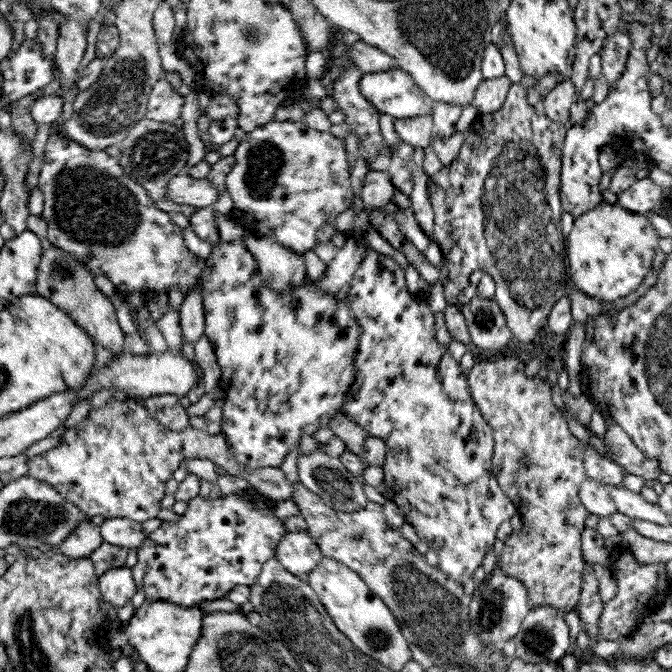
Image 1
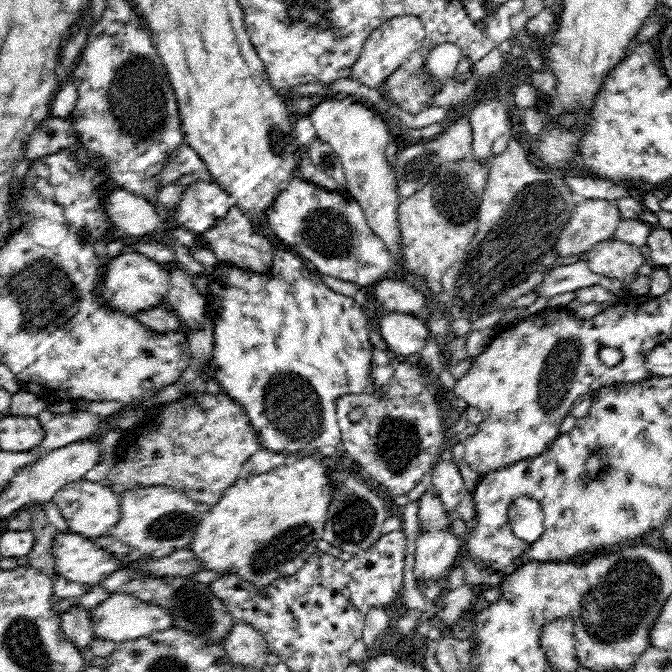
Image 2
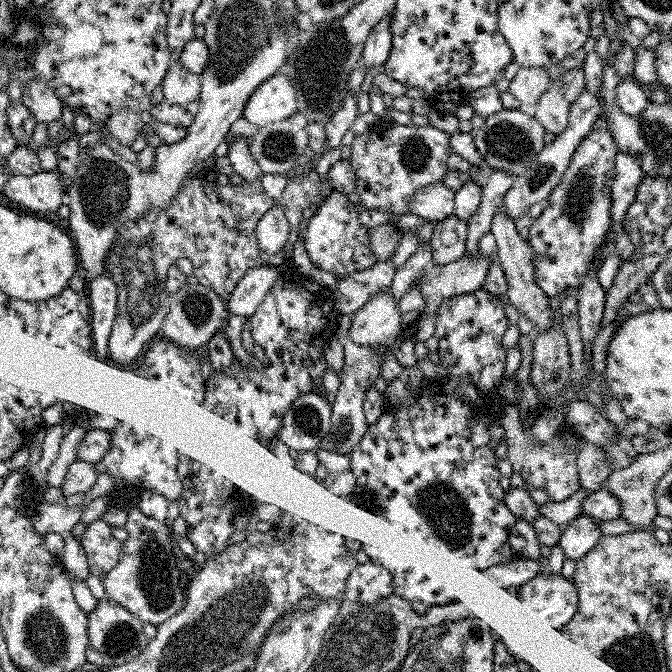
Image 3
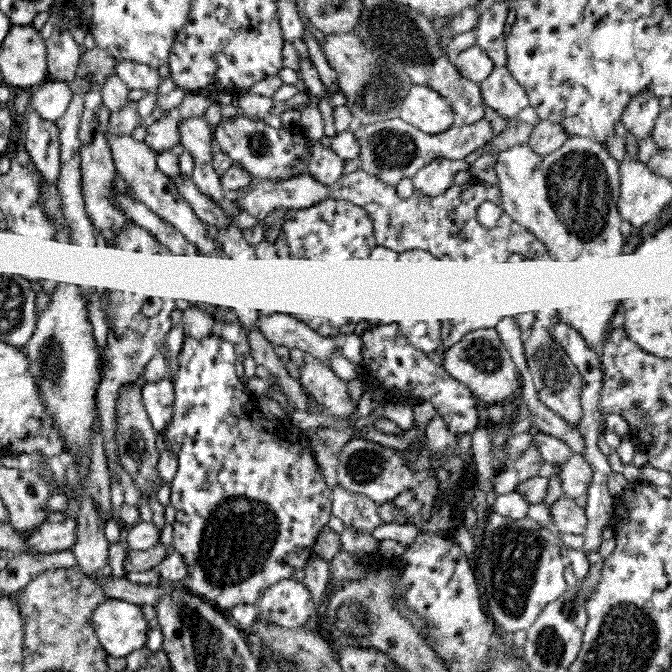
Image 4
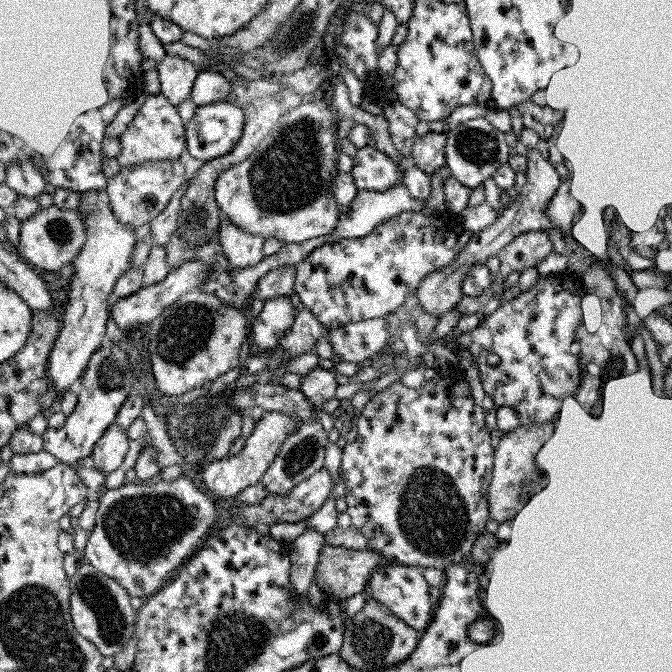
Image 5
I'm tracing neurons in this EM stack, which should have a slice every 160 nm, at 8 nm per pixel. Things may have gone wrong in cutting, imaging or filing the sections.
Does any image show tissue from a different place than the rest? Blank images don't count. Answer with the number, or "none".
2

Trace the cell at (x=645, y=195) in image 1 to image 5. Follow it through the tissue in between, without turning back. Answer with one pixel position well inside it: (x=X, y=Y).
(x=51, y=240)

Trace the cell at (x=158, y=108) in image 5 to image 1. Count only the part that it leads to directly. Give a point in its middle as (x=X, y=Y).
(x=488, y=96)

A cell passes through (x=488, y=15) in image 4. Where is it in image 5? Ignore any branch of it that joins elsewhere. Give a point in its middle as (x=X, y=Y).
(x=177, y=75)

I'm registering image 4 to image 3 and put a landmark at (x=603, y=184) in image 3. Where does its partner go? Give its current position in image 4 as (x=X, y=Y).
(x=76, y=174)

